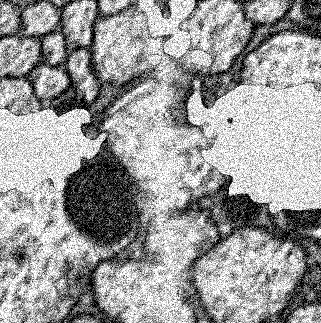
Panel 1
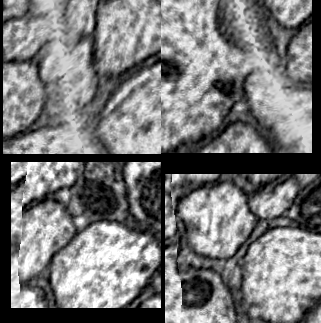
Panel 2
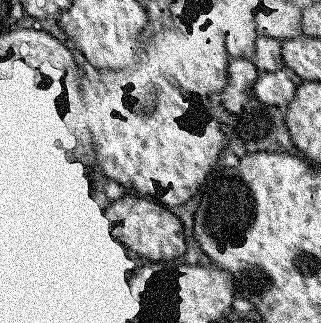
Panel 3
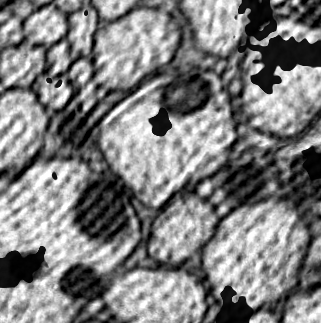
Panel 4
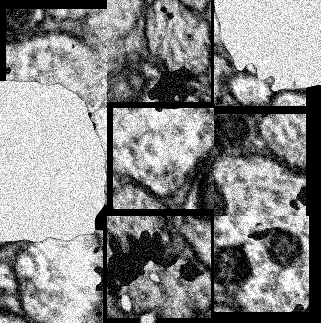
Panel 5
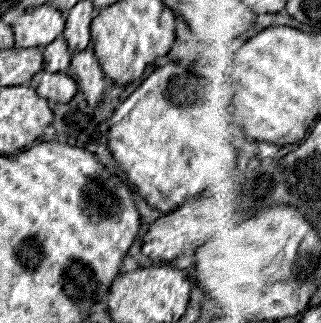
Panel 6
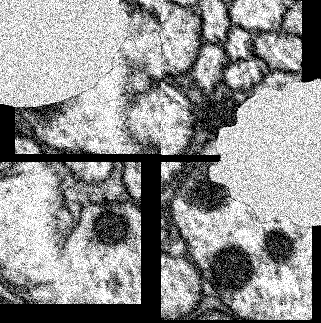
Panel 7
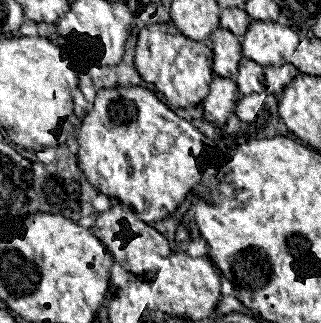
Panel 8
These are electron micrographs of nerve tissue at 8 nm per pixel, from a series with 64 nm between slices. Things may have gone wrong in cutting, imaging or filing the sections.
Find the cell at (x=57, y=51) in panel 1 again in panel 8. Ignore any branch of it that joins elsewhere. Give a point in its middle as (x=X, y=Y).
(x=251, y=75)

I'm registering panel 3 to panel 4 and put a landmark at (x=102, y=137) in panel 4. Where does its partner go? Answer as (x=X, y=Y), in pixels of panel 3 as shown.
(x=218, y=137)

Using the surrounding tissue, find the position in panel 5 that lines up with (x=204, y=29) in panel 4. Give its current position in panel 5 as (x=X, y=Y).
(x=128, y=16)

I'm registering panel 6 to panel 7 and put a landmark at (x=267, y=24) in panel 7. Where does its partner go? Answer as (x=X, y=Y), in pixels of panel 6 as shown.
(x=28, y=41)

